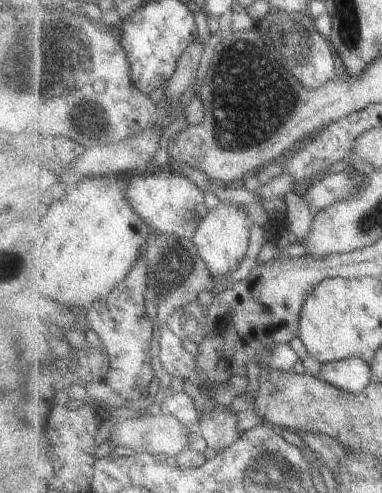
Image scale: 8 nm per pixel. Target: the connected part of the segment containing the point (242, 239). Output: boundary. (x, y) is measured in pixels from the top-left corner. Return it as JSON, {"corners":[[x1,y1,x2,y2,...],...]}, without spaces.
{"corners":[[221,201,217,207,208,212,206,219,202,221,196,236,192,241,198,246,200,255,210,267,212,279,219,279,227,273,232,274,246,257,250,249,250,235,252,235,254,221,248,215,248,209,243,204,232,203,232,201]]}

